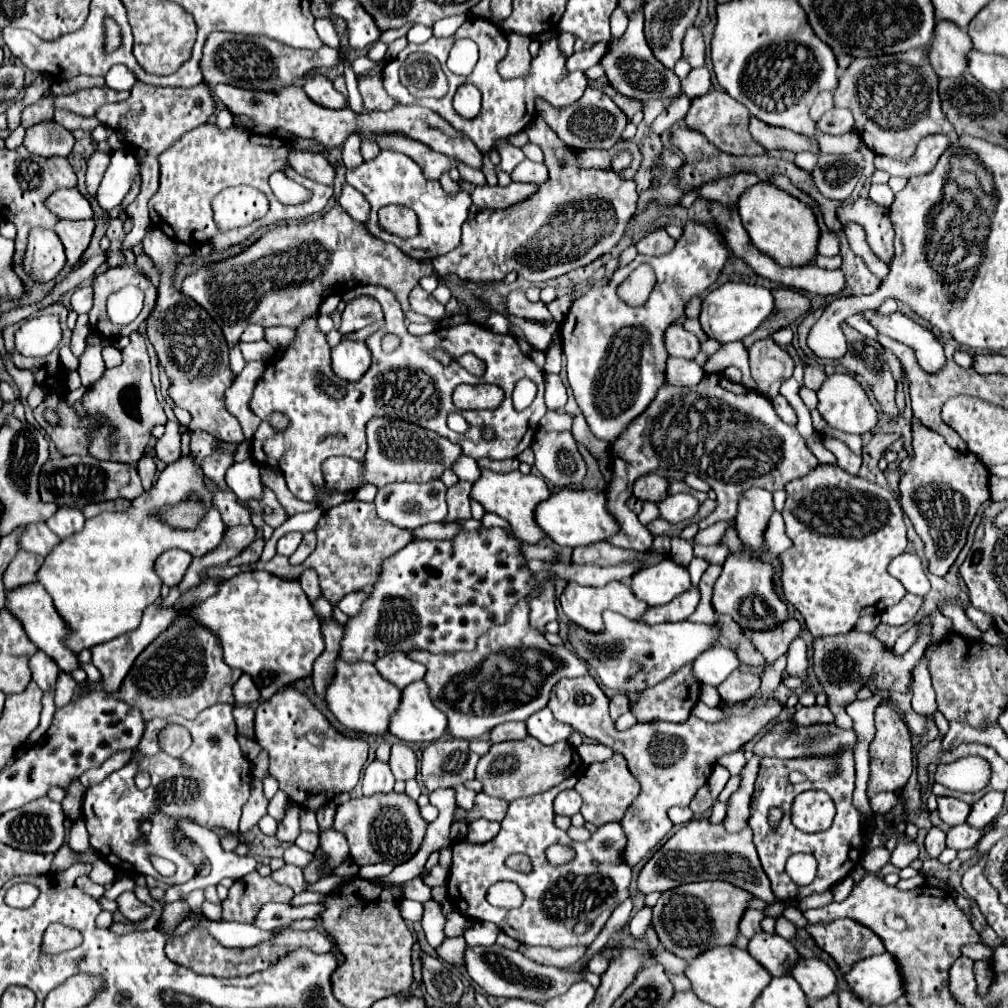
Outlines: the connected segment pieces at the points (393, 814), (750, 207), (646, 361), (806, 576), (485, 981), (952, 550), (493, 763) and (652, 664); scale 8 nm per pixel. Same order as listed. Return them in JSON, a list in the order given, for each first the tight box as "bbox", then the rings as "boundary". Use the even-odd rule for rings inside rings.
[{"bbox":[335,794,427,866],"boundary":[[[375,794],[371,798],[355,798],[337,808],[335,828],[347,836],[351,858],[357,866],[373,862],[389,862],[393,866],[409,860],[421,846],[427,822],[419,814],[419,806],[405,794]]]},{"bbox":[739,184,821,266],"boundary":[[[755,184],[739,198],[739,214],[743,220],[743,228],[747,230],[751,242],[757,250],[765,252],[769,258],[777,260],[781,266],[805,266],[815,262],[819,256],[817,242],[821,228],[817,218],[809,206],[793,198],[791,194],[779,190],[773,184]]]},{"bbox":[559,220,733,444],"boundary":[[[691,220],[683,226],[683,236],[673,252],[665,256],[639,254],[631,264],[613,274],[609,282],[591,286],[577,296],[559,326],[561,348],[567,360],[567,378],[595,438],[615,444],[621,432],[653,402],[657,388],[665,382],[665,330],[685,316],[685,304],[701,296],[729,264],[733,252],[723,234],[711,222]],[[649,264],[657,274],[657,284],[643,306],[629,306],[617,294],[617,286],[639,266]]]},{"bbox":[779,464,907,636],"boundary":[[[821,464],[805,478],[789,482],[785,490],[787,502],[783,508],[783,518],[793,546],[779,556],[783,594],[785,600],[801,612],[805,626],[813,636],[847,634],[853,630],[863,608],[873,606],[877,612],[881,612],[905,596],[903,584],[887,572],[887,564],[895,556],[903,554],[907,546],[903,510],[893,492],[865,478],[851,476],[837,464]]]},{"bbox":[465,946,581,1002],"boundary":[[[467,946],[465,948],[465,964],[469,976],[491,996],[507,996],[507,998],[523,998],[533,1002],[543,1002],[555,996],[561,996],[571,984],[581,980],[579,972],[567,972],[561,968],[541,966],[531,962],[521,952],[507,950],[503,946]]]},{"bbox":[899,420,991,576],"boundary":[[[913,420],[913,456],[905,458],[899,464],[899,470],[905,472],[901,482],[899,482],[901,506],[903,506],[905,514],[909,516],[909,520],[913,522],[915,532],[925,542],[925,556],[929,560],[929,572],[937,574],[937,576],[945,576],[947,570],[951,568],[951,564],[955,562],[957,554],[965,546],[967,530],[971,526],[975,512],[979,510],[979,506],[983,502],[987,502],[991,498],[989,496],[989,484],[987,484],[989,482],[989,470],[985,468],[985,464],[979,462],[979,458],[975,454],[953,450],[941,438],[941,434],[923,428],[917,420]]]},{"bbox":[475,736,581,802],"boundary":[[[527,736],[525,740],[519,740],[519,742],[491,744],[489,754],[485,754],[479,760],[479,764],[475,768],[475,776],[477,776],[477,780],[481,780],[485,794],[511,802],[521,796],[533,796],[533,794],[545,792],[547,788],[551,788],[551,786],[559,784],[561,780],[565,780],[567,776],[575,774],[579,770],[579,764],[581,764],[579,754],[567,742],[557,742],[557,744],[545,746],[537,738]]]},{"bbox":[569,612,719,694],"boundary":[[[605,612],[605,632],[593,634],[585,632],[579,626],[571,626],[569,642],[579,658],[589,662],[591,672],[599,676],[599,680],[613,690],[637,694],[661,680],[669,678],[677,668],[685,664],[693,664],[697,656],[713,648],[719,640],[719,624],[697,624],[697,622],[669,622],[659,626],[649,626],[645,622],[633,622],[621,614]]]}]

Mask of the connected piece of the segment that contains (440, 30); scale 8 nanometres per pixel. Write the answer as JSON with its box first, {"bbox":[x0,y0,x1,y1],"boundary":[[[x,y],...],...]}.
{"bbox":[433,16,467,36],"boundary":[[[449,16],[449,18],[443,18],[443,20],[439,20],[439,22],[435,22],[433,24],[433,34],[435,36],[451,36],[463,22],[467,20],[467,16]]]}

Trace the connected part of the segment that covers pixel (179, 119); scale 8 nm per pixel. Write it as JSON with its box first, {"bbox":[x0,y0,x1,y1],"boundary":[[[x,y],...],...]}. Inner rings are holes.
{"bbox":[95,84,215,250],"boundary":[[[135,84],[131,90],[131,98],[117,104],[105,104],[95,112],[95,118],[113,130],[123,128],[127,136],[129,148],[143,148],[147,150],[147,158],[141,160],[141,192],[139,196],[127,206],[127,214],[133,218],[133,230],[123,240],[123,250],[135,248],[145,232],[151,228],[147,202],[159,188],[159,168],[157,168],[157,156],[165,152],[165,148],[173,146],[185,132],[191,132],[193,128],[205,124],[211,120],[215,112],[215,102],[211,96],[211,90],[207,84],[197,84],[193,88],[161,88],[153,84]]]}

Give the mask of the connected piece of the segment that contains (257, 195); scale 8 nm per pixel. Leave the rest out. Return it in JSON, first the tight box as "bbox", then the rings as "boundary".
{"bbox":[213,186,269,230],"boundary":[[[251,186],[225,188],[213,200],[215,222],[221,230],[247,226],[265,216],[267,210],[269,210],[267,198]]]}

